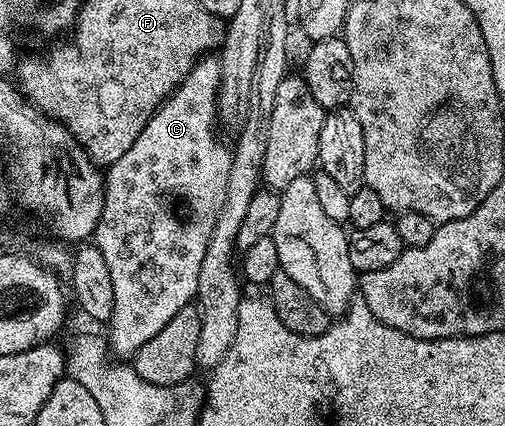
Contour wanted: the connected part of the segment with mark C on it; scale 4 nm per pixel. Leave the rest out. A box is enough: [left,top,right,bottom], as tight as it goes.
[92,55,233,359]

